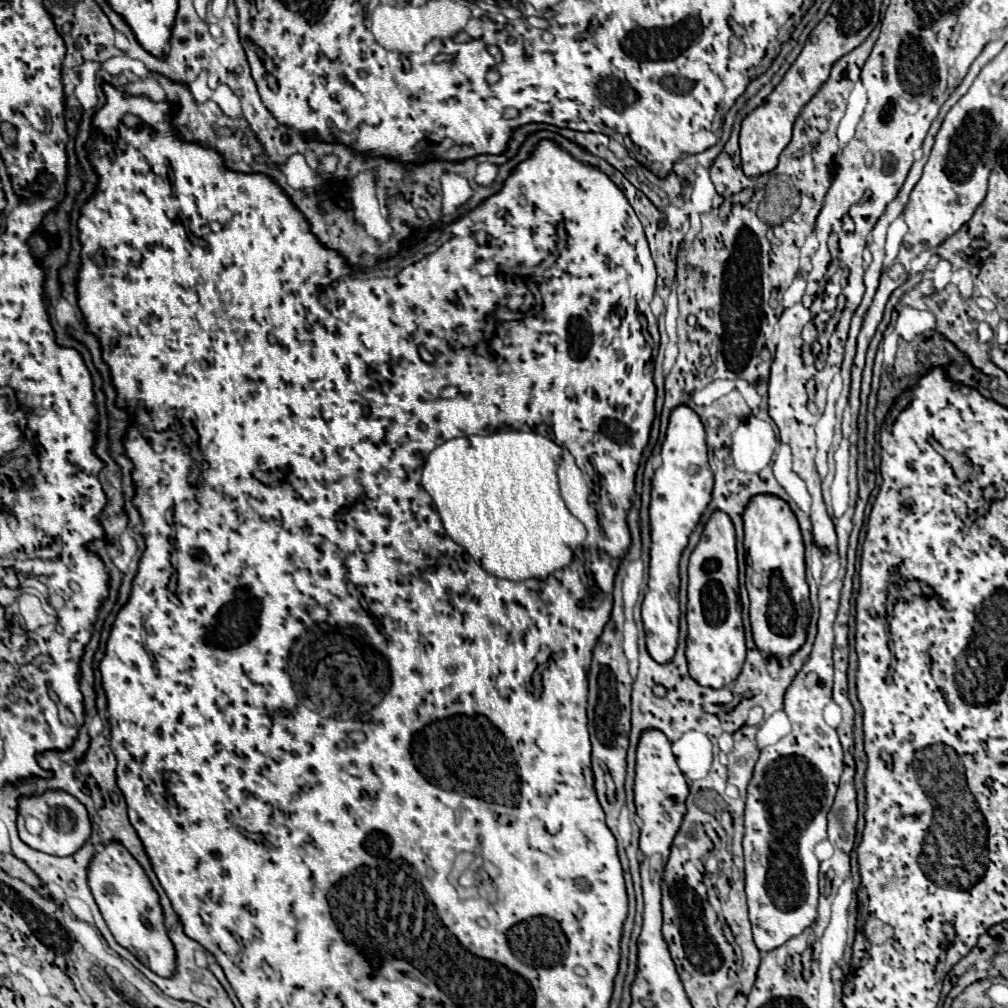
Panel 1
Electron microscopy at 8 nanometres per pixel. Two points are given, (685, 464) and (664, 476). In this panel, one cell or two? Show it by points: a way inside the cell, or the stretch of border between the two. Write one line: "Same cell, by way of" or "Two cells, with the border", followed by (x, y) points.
Same cell, by way of (670, 459)

